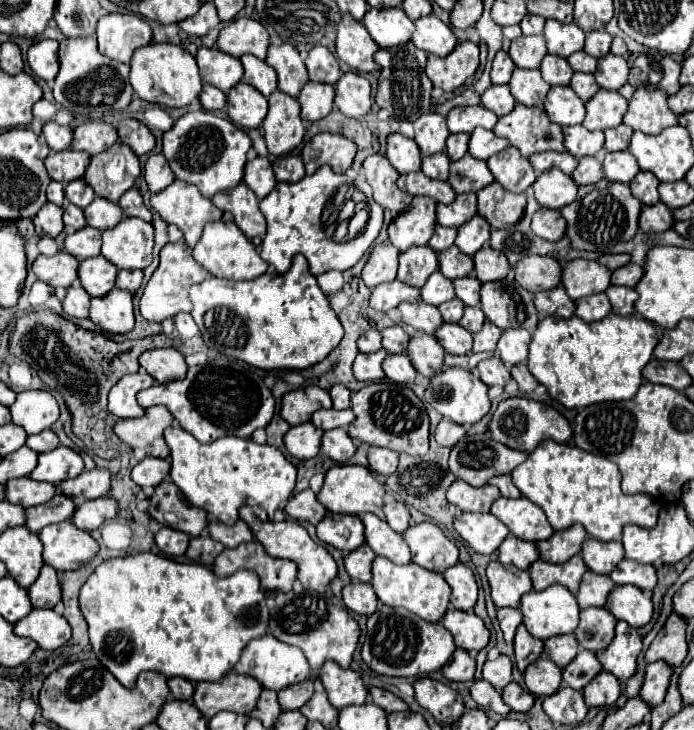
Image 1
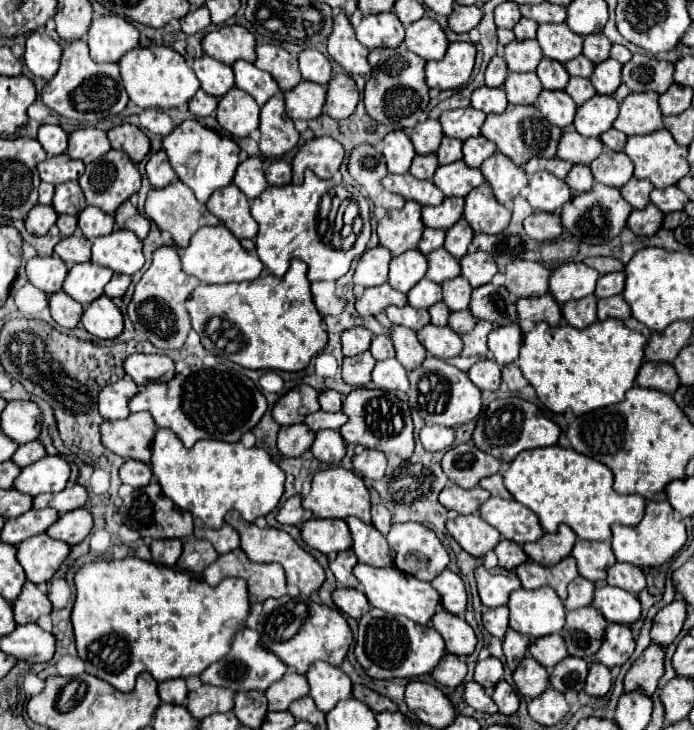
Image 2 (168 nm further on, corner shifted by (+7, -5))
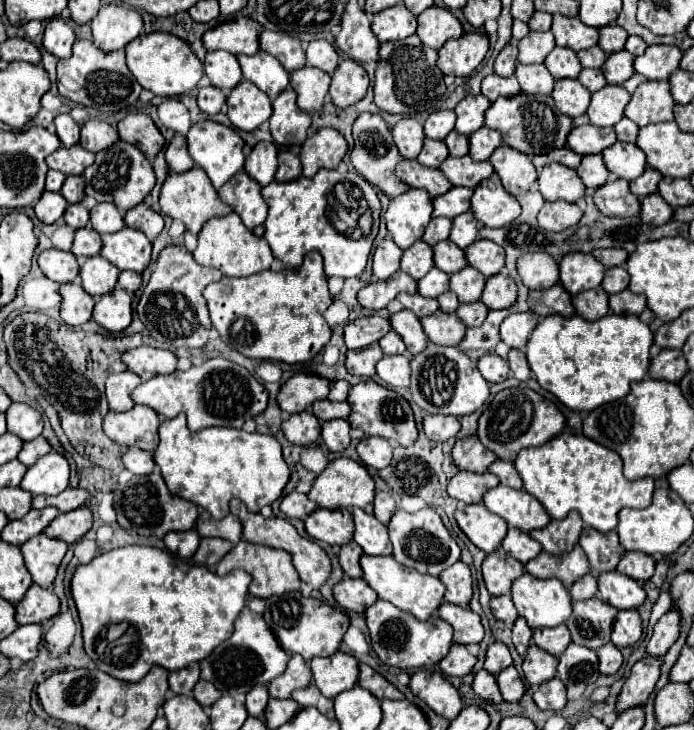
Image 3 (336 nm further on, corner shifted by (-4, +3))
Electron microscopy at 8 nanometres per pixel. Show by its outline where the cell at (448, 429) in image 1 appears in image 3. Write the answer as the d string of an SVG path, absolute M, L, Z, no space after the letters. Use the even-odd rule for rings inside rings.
M428 415L424 417L424 433L432 441L448 441L460 433L460 419L452 415Z

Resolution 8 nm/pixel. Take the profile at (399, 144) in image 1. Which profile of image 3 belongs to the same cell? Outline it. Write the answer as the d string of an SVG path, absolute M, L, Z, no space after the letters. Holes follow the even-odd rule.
M412 117L400 119L394 127L392 127L392 135L396 141L396 147L400 151L400 155L404 159L416 159L422 143L424 143L424 131L422 131L422 123L418 123Z

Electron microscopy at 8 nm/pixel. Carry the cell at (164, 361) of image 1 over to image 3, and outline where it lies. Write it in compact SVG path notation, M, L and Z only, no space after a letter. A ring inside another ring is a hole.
M136 347L132 351L126 351L122 355L122 361L128 365L130 371L134 371L140 379L152 379L156 375L172 373L176 371L176 355L168 349L154 349L154 347Z

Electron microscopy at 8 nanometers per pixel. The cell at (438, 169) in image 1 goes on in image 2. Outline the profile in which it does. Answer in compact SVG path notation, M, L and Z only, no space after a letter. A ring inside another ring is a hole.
M433 153L431 155L417 155L413 159L413 163L411 163L409 173L413 177L417 177L417 179L431 179L437 167L439 167L439 161L437 161L437 157Z

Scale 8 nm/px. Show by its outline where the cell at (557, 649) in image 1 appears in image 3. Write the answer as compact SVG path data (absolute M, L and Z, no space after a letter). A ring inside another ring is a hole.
M558 625L552 629L536 629L532 639L540 649L566 649L570 643L570 631L566 625Z

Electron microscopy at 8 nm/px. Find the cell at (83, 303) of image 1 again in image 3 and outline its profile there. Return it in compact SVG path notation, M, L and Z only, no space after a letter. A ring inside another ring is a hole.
M78 283L60 285L60 295L62 295L60 317L66 325L82 325L90 321L92 307L96 303L92 295L88 295Z

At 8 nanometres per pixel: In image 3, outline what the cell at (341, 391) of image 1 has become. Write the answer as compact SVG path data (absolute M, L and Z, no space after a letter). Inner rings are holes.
M334 381L334 383L330 383L328 399L330 401L346 401L348 391L350 391L350 383L348 381Z

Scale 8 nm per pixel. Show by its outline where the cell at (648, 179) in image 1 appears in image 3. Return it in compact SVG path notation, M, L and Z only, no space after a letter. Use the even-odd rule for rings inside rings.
M646 167L644 173L642 173L638 179L630 181L630 191L632 191L636 197L640 197L640 199L646 197L646 195L650 195L650 193L658 193L658 183L660 183L660 179L662 179L662 175L660 175L656 169Z

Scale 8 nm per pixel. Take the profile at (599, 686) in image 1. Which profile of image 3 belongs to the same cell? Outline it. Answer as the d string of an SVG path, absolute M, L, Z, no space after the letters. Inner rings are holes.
M612 643L600 647L596 651L596 655L600 659L600 673L604 673L604 675L614 675L622 665L622 653Z

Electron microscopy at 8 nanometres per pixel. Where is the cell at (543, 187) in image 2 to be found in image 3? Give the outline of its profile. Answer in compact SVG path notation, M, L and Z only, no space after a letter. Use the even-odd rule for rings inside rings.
M550 163L550 165L542 167L538 185L540 185L540 193L546 201L562 199L562 201L574 203L576 199L580 199L584 195L584 183L576 175L576 171L570 167L564 167L560 163Z

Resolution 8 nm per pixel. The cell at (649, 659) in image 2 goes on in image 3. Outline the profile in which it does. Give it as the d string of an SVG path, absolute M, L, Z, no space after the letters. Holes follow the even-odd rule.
M652 655L634 663L632 673L622 687L622 693L618 695L618 703L616 703L618 713L636 705L644 705L648 701L648 697L656 687L656 681L660 679L660 667L662 667L662 659Z

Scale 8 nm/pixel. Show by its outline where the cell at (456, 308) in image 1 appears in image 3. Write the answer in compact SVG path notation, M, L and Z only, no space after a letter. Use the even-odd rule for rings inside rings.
M452 291L442 293L442 295L438 297L438 303L440 303L440 311L444 311L444 313L456 313L456 309L458 309L458 305L460 305L458 297L456 297Z

